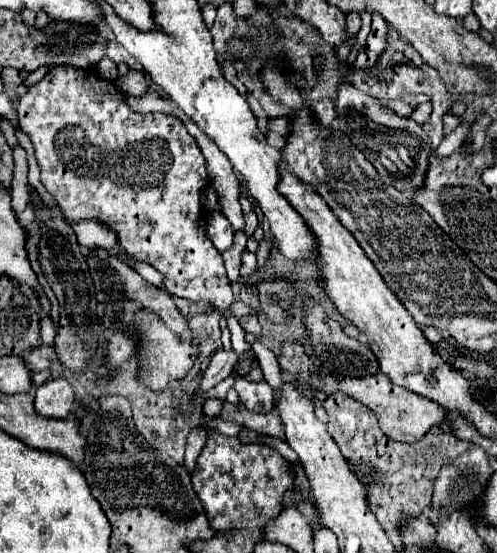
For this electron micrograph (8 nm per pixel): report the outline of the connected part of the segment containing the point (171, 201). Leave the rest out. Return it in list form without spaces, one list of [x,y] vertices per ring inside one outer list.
[[[60,65],[50,69],[44,79],[20,97],[18,121],[34,143],[36,159],[42,169],[42,185],[54,195],[66,219],[78,221],[96,217],[110,225],[128,255],[152,265],[166,277],[164,289],[168,293],[196,303],[212,303],[226,315],[232,331],[232,349],[238,357],[236,367],[240,367],[244,355],[254,355],[252,347],[244,341],[244,329],[228,311],[232,303],[230,281],[222,255],[206,235],[206,215],[200,211],[200,193],[208,185],[206,161],[196,139],[178,117],[166,113],[136,113],[126,105],[124,93],[112,81],[102,79],[96,71]]]

